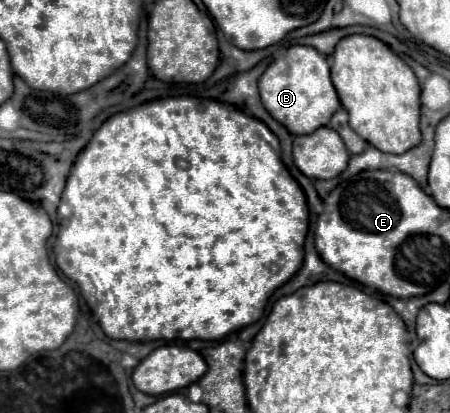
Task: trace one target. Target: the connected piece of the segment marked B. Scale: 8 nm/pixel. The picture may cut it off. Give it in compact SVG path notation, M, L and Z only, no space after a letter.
M293 45L287 49L285 57L273 61L259 77L259 93L263 107L271 113L271 117L285 125L293 135L307 135L325 127L331 115L341 107L337 91L331 83L325 55L307 45Z

